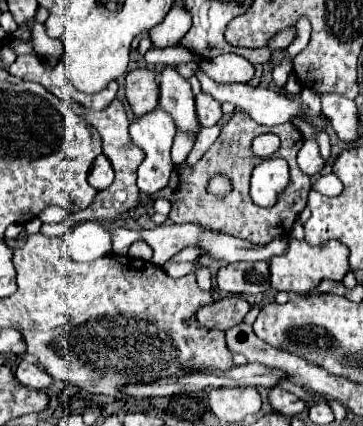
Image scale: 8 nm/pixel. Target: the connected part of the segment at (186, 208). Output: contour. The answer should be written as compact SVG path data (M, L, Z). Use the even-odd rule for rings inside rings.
M236 112L222 128L220 136L216 138L216 142L206 150L206 154L196 162L196 164L176 164L170 176L170 182L164 190L156 192L150 196L150 200L158 200L158 198L166 198L172 204L170 210L170 220L176 224L182 222L194 222L200 224L208 230L214 232L222 232L222 234L230 234L234 238L242 238L242 240L252 240L252 244L270 244L274 238L284 238L290 234L292 224L296 222L298 214L304 210L306 202L308 202L308 192L310 192L310 176L304 174L298 164L296 164L296 154L302 148L304 138L300 134L298 128L294 126L276 126L276 128L264 128L260 124L256 124L248 112ZM272 132L276 136L280 136L282 146L280 150L274 154L274 158L284 158L290 166L290 182L288 186L280 192L278 202L270 208L262 208L256 206L250 198L250 176L254 166L258 166L262 162L262 158L258 158L252 152L252 140L260 134ZM212 176L226 176L232 182L232 190L224 196L220 194L210 194L208 188L208 180Z

